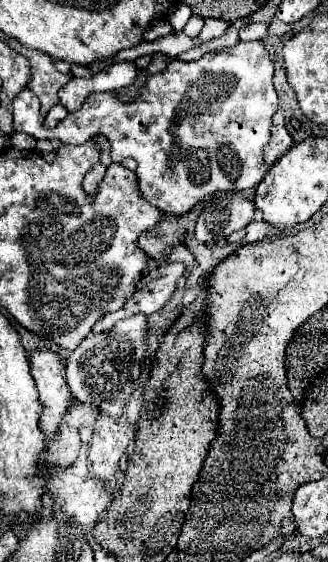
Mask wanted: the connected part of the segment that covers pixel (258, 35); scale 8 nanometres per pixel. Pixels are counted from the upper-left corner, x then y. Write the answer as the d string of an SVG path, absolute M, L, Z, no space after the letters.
M257 22L245 24L245 26L239 30L239 38L241 38L241 42L261 40L261 38L267 34L267 28L269 28L269 24L257 24Z

